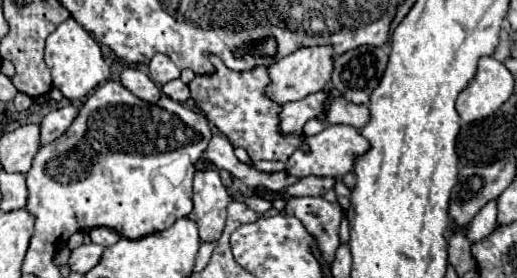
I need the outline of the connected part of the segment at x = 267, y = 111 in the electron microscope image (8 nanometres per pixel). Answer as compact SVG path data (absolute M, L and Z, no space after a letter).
M208 55L208 59L214 65L214 73L204 73L204 75L196 75L190 81L190 93L192 99L196 101L196 107L206 115L206 119L216 125L220 129L222 135L226 135L226 139L232 143L232 147L242 147L248 151L252 161L282 161L286 163L290 159L290 155L300 149L300 151L308 151L308 147L304 145L304 133L300 135L284 135L280 131L280 111L282 105L278 105L276 101L272 101L266 95L266 87L270 85L270 77L268 77L268 67L252 67L248 71L230 71L220 57L216 55Z

